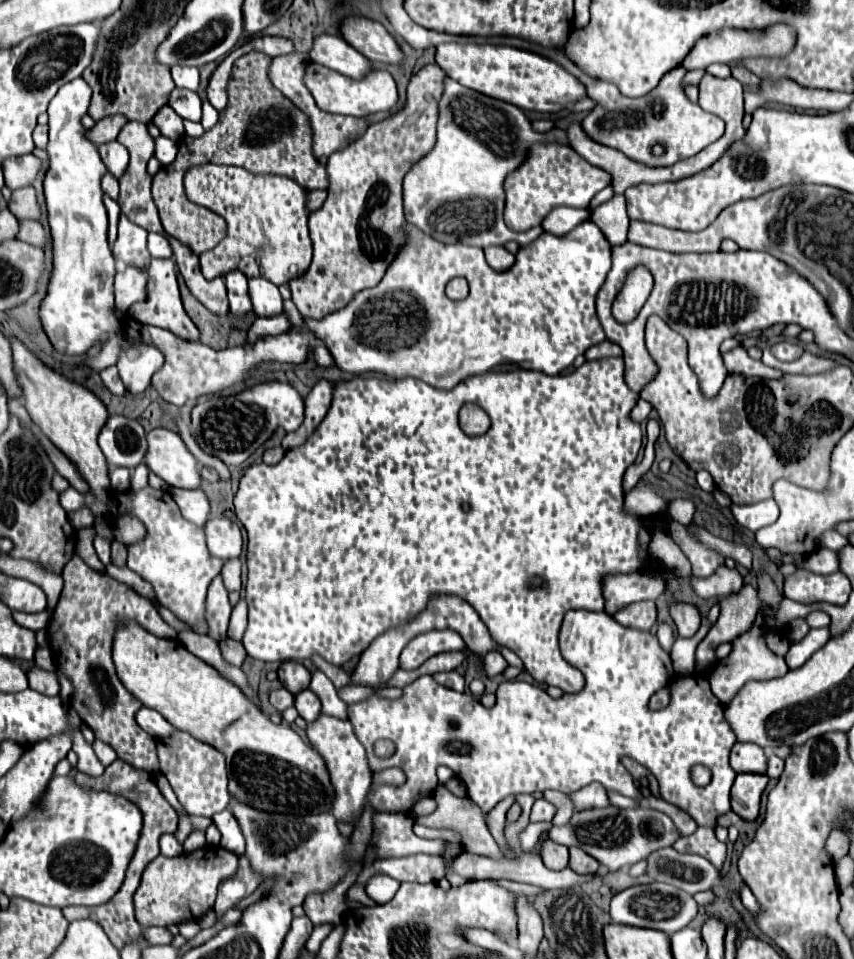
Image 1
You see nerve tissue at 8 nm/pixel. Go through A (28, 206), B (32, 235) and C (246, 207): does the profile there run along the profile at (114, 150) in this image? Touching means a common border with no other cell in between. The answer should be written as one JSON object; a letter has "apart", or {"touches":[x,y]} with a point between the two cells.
{"A":"apart","B":"apart","C":"apart"}

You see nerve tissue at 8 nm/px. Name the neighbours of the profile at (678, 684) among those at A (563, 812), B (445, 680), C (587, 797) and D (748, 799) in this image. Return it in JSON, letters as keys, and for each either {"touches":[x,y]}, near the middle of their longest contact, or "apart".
{"A":{"touches":[558,791]},"B":{"touches":[446,687]},"C":{"touches":[589,783]},"D":{"touches":[729,792]}}

